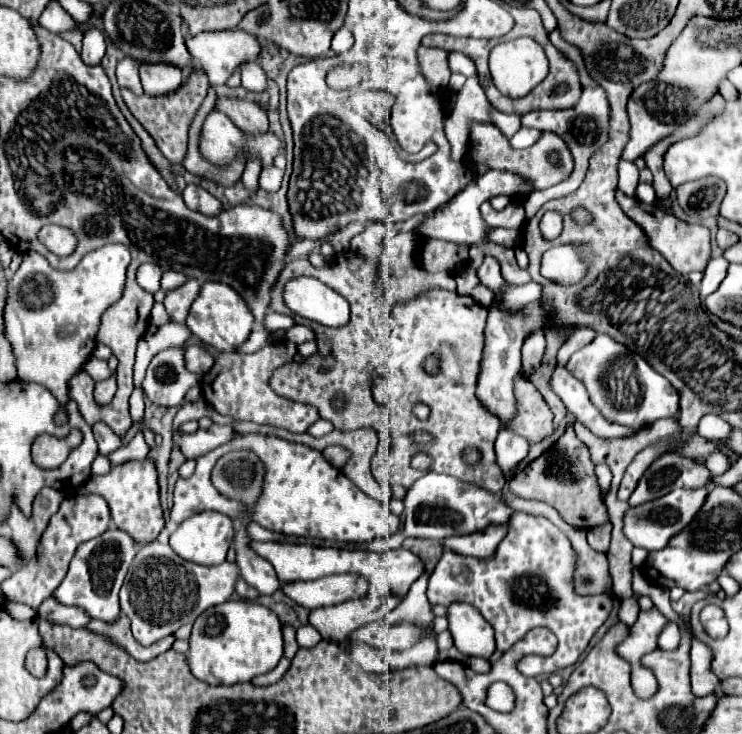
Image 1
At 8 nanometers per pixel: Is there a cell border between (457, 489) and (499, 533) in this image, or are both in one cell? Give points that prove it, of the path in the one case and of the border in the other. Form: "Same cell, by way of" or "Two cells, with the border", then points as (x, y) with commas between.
Two cells, with the border (441, 541), (452, 536), (472, 535), (476, 532), (487, 531), (487, 527), (491, 526), (503, 526), (506, 528)

